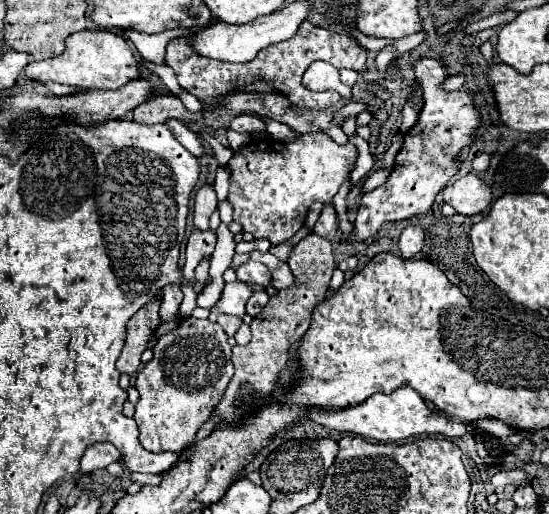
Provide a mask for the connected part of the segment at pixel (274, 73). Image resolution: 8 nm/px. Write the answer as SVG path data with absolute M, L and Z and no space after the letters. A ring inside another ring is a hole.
M304 21L298 29L298 33L284 41L276 43L272 47L266 47L260 51L260 55L250 61L250 63L224 63L224 61L214 61L214 59L204 59L202 55L194 55L192 47L186 45L188 39L178 37L168 43L166 51L166 65L174 69L178 83L182 89L192 93L198 99L212 97L212 95L224 95L224 93L242 93L242 91L254 91L254 93L282 93L290 99L294 107L300 109L326 109L334 105L340 97L336 91L326 91L326 93L312 93L302 85L302 75L308 69L310 63L314 61L328 61L334 67L342 69L364 69L366 63L366 49L358 45L354 39L346 35L332 33L328 29L316 27L310 21Z

